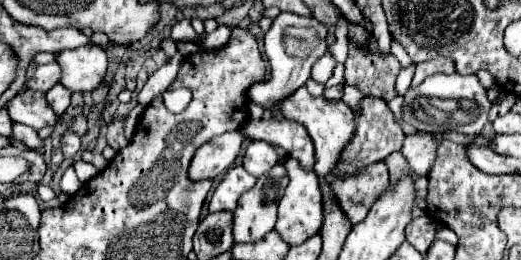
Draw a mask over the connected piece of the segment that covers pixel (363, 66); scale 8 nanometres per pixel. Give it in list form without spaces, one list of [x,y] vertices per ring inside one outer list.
[[[371,37],[369,47],[371,47],[371,51],[361,51],[361,49],[349,45],[349,57],[345,63],[345,83],[359,87],[365,95],[375,95],[375,97],[389,101],[395,97],[395,79],[397,79],[399,69],[401,69],[399,61],[393,55],[389,55],[387,59],[379,59],[379,51],[377,51],[373,37]]]

